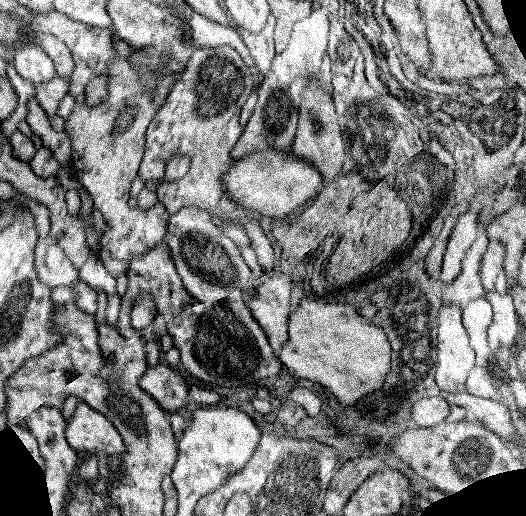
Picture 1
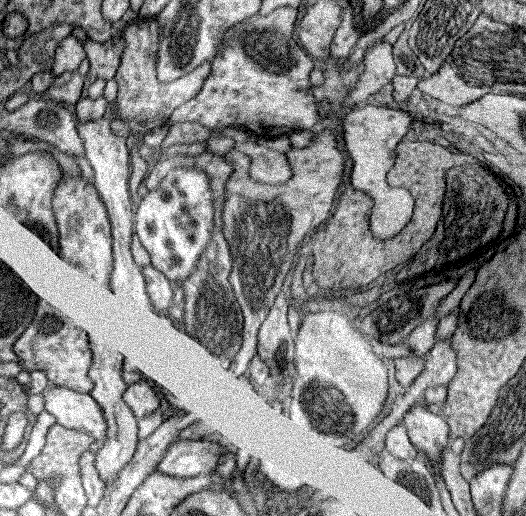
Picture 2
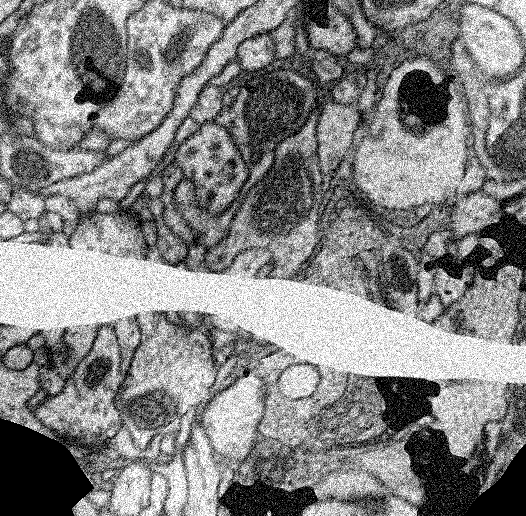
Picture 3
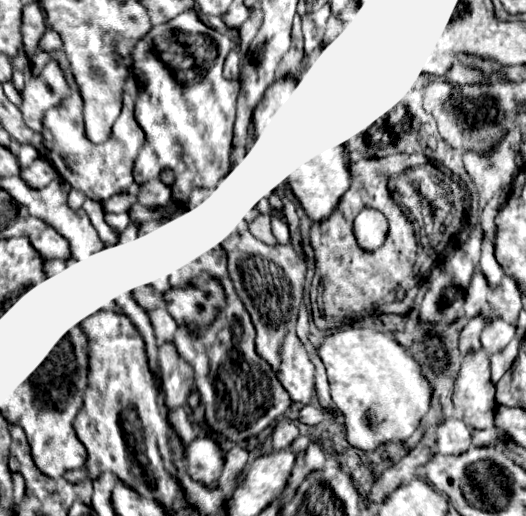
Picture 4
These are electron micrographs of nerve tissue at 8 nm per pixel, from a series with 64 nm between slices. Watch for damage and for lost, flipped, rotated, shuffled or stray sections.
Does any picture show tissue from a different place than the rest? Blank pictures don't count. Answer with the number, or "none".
none

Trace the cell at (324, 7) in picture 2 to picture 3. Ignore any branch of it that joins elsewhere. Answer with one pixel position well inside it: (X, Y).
(131, 493)

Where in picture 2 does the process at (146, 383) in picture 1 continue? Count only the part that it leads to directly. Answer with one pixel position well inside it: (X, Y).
(140, 398)

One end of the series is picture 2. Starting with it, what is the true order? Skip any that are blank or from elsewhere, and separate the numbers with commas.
2, 3, 4, 1

